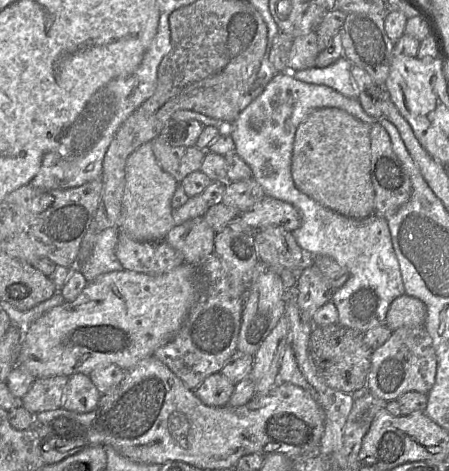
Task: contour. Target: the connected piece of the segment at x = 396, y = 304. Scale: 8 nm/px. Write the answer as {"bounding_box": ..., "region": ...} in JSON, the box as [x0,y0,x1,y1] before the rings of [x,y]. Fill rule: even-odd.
{"bounding_box":[386,294,426,331],"region":[[[404,294],[390,304],[386,325],[392,331],[401,327],[423,326],[426,314],[426,306],[420,299]]]}

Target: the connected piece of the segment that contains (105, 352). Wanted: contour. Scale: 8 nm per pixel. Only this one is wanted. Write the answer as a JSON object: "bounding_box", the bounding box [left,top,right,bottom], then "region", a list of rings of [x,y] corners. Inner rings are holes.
{"bounding_box":[17,263,196,379],"region":[[[182,263],[172,270],[149,275],[129,270],[112,271],[88,282],[73,301],[64,301],[24,328],[17,367],[29,372],[35,379],[49,376],[88,375],[96,368],[116,364],[123,370],[153,356],[154,352],[176,335],[196,299],[196,268]]]}

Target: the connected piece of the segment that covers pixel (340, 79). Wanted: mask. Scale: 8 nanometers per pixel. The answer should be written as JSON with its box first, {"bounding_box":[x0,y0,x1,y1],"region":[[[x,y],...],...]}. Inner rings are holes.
{"bounding_box":[292,57,358,99],"region":[[[341,57],[333,64],[324,68],[309,68],[292,73],[293,77],[302,82],[325,85],[342,95],[357,99],[358,90],[351,76],[353,64]]]}

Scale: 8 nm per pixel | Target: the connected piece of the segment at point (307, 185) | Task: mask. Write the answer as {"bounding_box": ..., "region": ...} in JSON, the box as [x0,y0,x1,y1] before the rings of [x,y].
{"bounding_box":[291,109,373,219],"region":[[[341,109],[311,111],[298,127],[294,139],[291,174],[296,188],[320,205],[344,216],[361,219],[373,214],[370,129],[371,125]]]}

